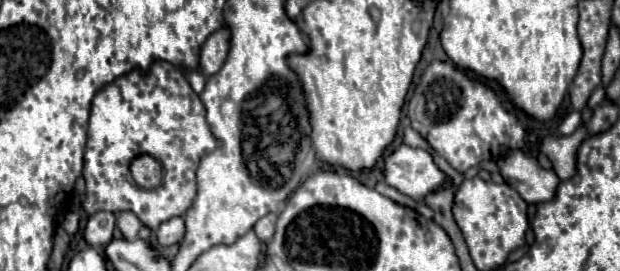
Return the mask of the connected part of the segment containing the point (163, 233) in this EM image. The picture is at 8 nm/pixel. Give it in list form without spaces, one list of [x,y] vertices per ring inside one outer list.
[[[171,218],[169,222],[163,222],[157,230],[157,242],[159,246],[171,246],[181,242],[185,236],[185,220],[183,218]]]

